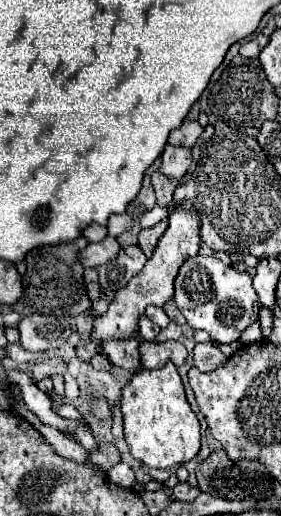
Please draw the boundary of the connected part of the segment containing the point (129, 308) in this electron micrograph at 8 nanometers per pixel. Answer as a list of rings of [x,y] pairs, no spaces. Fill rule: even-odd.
[[[183,201],[179,207],[175,207],[175,211],[169,215],[167,231],[161,235],[151,259],[147,259],[141,273],[137,273],[127,283],[125,289],[117,291],[117,297],[109,303],[107,313],[101,315],[99,319],[95,319],[95,327],[93,327],[93,333],[91,333],[93,339],[99,339],[99,341],[131,339],[133,331],[137,327],[139,315],[145,313],[145,307],[147,305],[163,307],[173,297],[173,281],[177,277],[179,267],[183,265],[185,259],[195,257],[199,253],[199,247],[201,247],[199,227],[201,227],[201,221],[199,221],[199,215],[197,215],[191,201]]]

